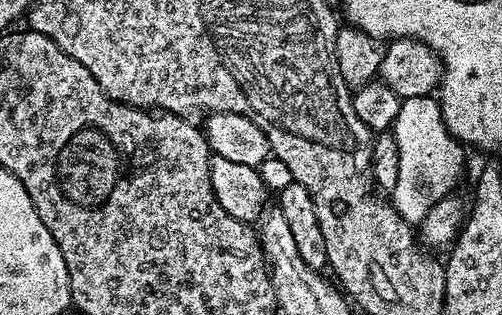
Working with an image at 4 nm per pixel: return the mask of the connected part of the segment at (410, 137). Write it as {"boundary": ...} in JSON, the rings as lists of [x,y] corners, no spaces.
{"boundary":[[[430,95],[402,100],[399,117],[396,118],[393,132],[396,137],[396,145],[399,148],[399,178],[396,185],[393,186],[391,202],[402,220],[410,225],[419,225],[424,222],[426,215],[436,204],[452,194],[451,189],[463,171],[464,151],[466,150],[446,129],[442,119],[440,100]]]}

